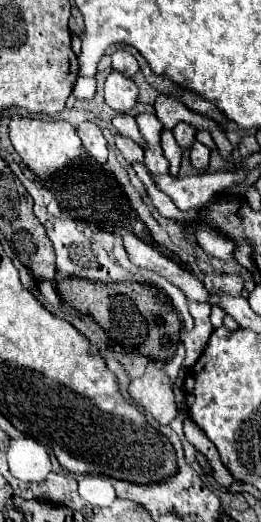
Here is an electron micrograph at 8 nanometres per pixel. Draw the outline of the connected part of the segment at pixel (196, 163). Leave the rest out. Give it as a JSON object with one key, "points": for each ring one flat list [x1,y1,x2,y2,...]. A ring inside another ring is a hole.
{"points":[[195,142,191,148,191,164,197,170,205,170,209,164,209,148,203,146,201,142]]}

